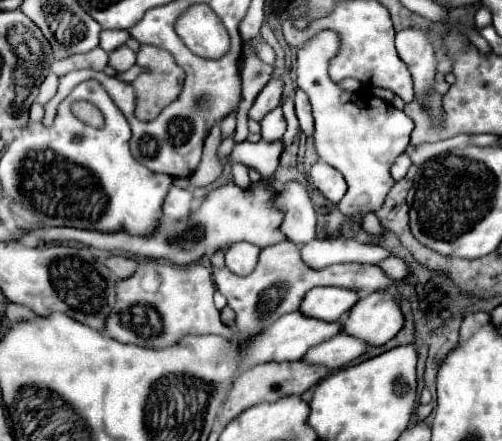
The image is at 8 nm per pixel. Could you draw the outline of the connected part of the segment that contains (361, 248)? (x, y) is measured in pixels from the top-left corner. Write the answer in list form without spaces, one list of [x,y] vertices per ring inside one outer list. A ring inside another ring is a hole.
[[[324,238],[324,240],[312,240],[300,248],[302,260],[322,270],[330,264],[340,262],[360,262],[360,264],[380,264],[382,260],[390,258],[390,252],[376,244],[358,244],[356,240],[346,238]]]

